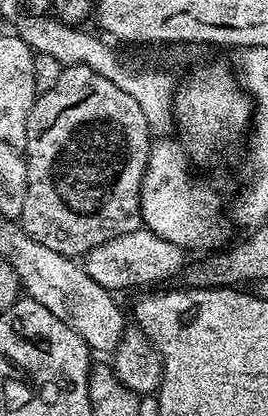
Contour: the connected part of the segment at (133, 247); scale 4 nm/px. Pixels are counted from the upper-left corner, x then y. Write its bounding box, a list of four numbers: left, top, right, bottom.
[82,229,186,293]

